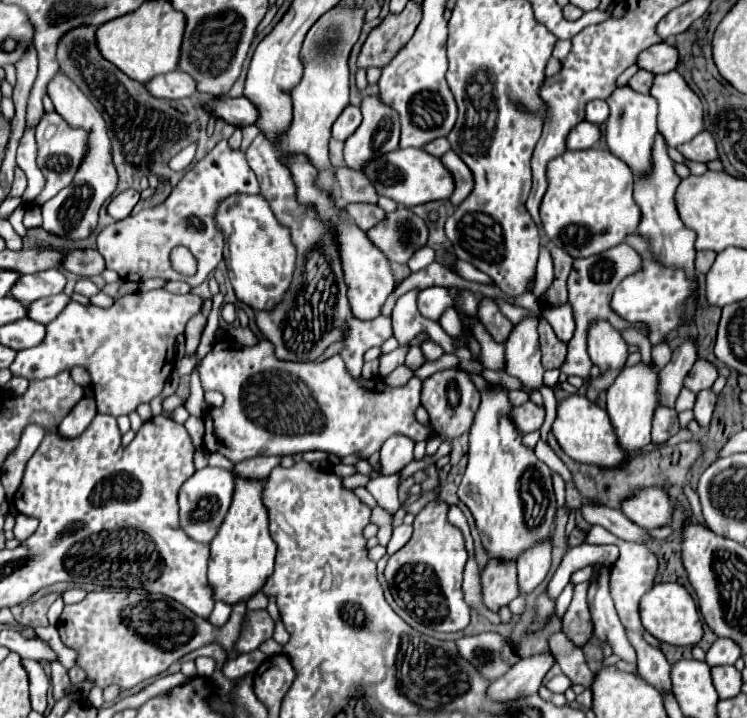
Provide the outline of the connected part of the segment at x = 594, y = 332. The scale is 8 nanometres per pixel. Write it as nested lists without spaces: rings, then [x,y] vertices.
[[[598,322],[588,332],[588,354],[600,372],[622,370],[628,358],[628,344],[608,322]]]

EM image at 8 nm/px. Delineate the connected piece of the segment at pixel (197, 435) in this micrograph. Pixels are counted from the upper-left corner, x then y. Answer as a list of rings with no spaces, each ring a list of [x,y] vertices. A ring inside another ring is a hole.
[[[190,416],[190,418],[186,420],[184,428],[188,430],[188,434],[190,434],[190,438],[192,438],[194,448],[200,448],[200,446],[202,446],[202,434],[204,434],[204,424],[202,424],[202,420],[200,420],[200,418]]]

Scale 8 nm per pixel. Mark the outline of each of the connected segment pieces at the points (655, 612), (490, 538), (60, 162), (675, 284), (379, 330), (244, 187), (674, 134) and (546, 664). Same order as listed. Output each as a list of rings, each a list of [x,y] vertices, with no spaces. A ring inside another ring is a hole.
[[[676,582],[656,584],[652,590],[648,590],[640,600],[640,616],[644,628],[652,636],[656,636],[660,642],[668,642],[674,646],[694,646],[704,634],[696,602],[688,594],[688,590]]]
[[[494,382],[490,388],[480,390],[480,396],[482,402],[468,436],[468,466],[458,486],[458,498],[476,518],[488,554],[516,560],[526,546],[550,536],[556,514],[552,470],[536,458],[532,448],[522,444],[522,434],[510,420],[514,406],[508,398],[508,388]]]
[[[46,112],[40,120],[40,124],[36,126],[36,144],[38,144],[38,168],[44,174],[44,188],[42,192],[30,202],[32,206],[42,206],[44,202],[48,202],[58,190],[62,190],[64,186],[68,186],[68,182],[72,182],[72,176],[84,156],[86,150],[86,132],[80,128],[70,128],[64,118],[60,118],[56,112]]]
[[[638,234],[628,236],[626,244],[630,244],[634,250],[638,250],[638,254],[644,260],[644,268],[642,268],[642,272],[632,274],[620,282],[620,286],[616,288],[616,292],[612,296],[612,308],[618,312],[618,316],[622,316],[630,322],[646,322],[650,328],[650,336],[648,336],[650,342],[658,344],[664,340],[664,336],[670,330],[680,326],[680,304],[690,296],[688,292],[692,290],[692,286],[688,284],[682,270],[664,268],[664,266],[652,262],[648,242],[642,240]]]
[[[378,316],[372,322],[360,322],[358,318],[352,318],[348,326],[350,330],[344,340],[344,350],[340,352],[340,356],[344,358],[348,374],[360,378],[364,364],[362,354],[372,346],[381,346],[392,336],[391,318]]]
[[[222,140],[194,166],[194,170],[184,174],[184,178],[172,188],[172,192],[162,204],[144,208],[134,216],[128,216],[120,222],[106,226],[98,234],[98,252],[106,260],[106,268],[118,272],[122,280],[128,282],[144,282],[148,278],[162,278],[166,282],[182,280],[190,288],[196,288],[210,276],[210,272],[222,260],[224,242],[218,230],[214,228],[212,220],[216,204],[232,194],[258,194],[258,192],[260,192],[258,180],[250,166],[246,164],[244,152],[232,150],[228,140]],[[174,246],[186,246],[188,250],[192,250],[194,258],[198,260],[196,276],[188,278],[172,270],[170,250]]]
[[[672,70],[670,74],[658,74],[652,84],[650,94],[658,100],[658,130],[668,142],[668,146],[676,148],[684,142],[690,142],[696,134],[704,130],[702,100],[692,92],[692,88],[676,70]]]
[[[548,654],[522,658],[508,670],[508,674],[490,684],[486,698],[492,702],[512,702],[516,698],[526,698],[528,694],[538,694],[538,688],[552,664],[554,656]]]

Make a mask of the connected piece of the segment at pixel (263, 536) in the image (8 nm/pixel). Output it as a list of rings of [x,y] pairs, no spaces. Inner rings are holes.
[[[234,478],[234,498],[230,510],[210,542],[210,562],[208,562],[208,582],[214,588],[214,598],[224,600],[228,604],[236,604],[240,600],[248,600],[256,594],[266,578],[274,570],[274,554],[276,544],[268,530],[268,508],[262,502],[266,480],[248,480]]]

